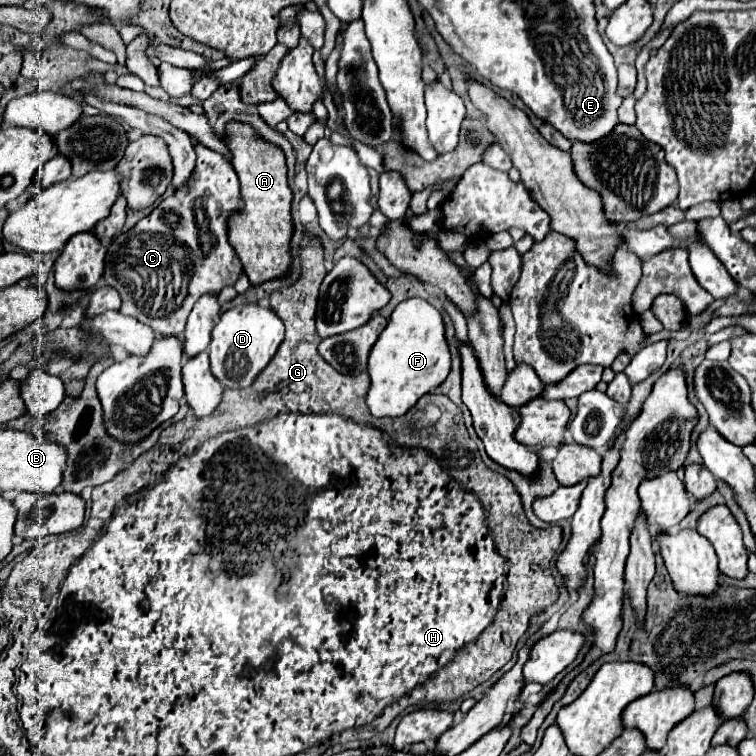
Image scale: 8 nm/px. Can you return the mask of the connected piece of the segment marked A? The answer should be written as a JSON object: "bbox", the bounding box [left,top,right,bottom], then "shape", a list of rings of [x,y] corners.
{"bbox":[223,121,293,285],"shape":[[[229,121],[223,135],[231,151],[231,165],[241,181],[243,209],[235,211],[229,219],[229,245],[237,251],[241,265],[253,285],[267,279],[281,277],[289,269],[289,241],[293,233],[291,223],[291,189],[287,185],[285,153],[269,141],[261,141],[249,125]]]}

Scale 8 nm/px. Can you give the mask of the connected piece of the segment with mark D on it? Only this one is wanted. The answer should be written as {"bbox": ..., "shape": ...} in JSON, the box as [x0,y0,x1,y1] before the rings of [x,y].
{"bbox":[209,303,285,389],"shape":[[[247,303],[225,311],[219,323],[213,327],[209,343],[209,359],[213,375],[229,389],[243,389],[253,383],[259,371],[269,363],[281,345],[285,335],[285,325],[271,307],[259,303]]]}

